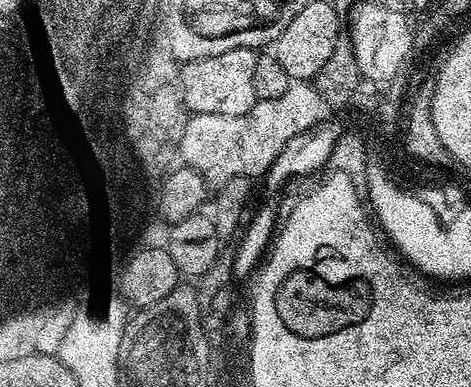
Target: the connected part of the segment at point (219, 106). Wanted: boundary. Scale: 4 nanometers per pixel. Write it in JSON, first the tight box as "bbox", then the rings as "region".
{"bbox":[183,48,257,115],"region":[[[237,48],[233,51],[226,51],[221,55],[206,57],[204,60],[188,62],[188,69],[184,69],[186,76],[186,97],[183,99],[183,106],[193,114],[214,114],[216,115],[242,115],[246,114],[255,105],[257,97],[253,90],[253,70],[257,52],[250,48]]]}

